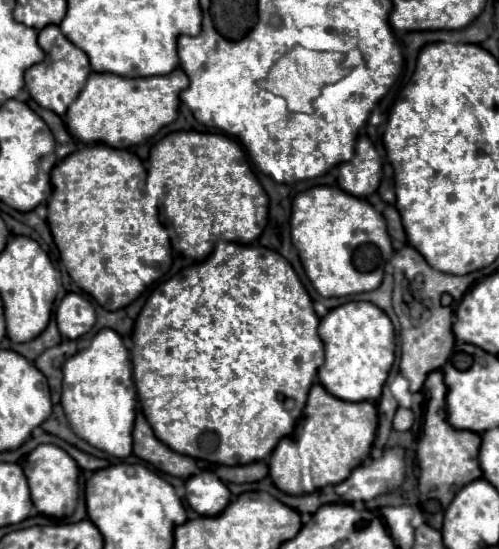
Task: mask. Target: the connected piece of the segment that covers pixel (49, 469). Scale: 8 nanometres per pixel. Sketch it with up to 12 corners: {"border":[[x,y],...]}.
{"border":[[57,445],[23,461],[39,513],[69,517],[79,467]]}

